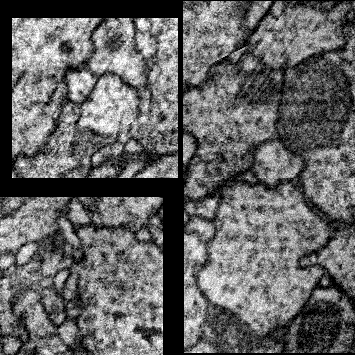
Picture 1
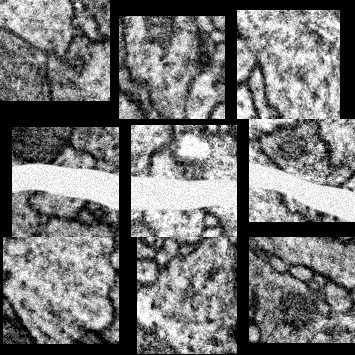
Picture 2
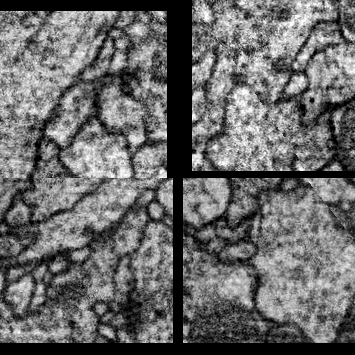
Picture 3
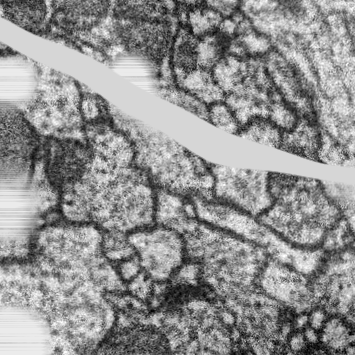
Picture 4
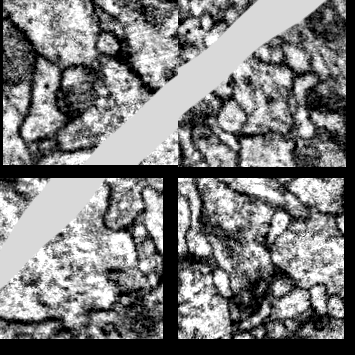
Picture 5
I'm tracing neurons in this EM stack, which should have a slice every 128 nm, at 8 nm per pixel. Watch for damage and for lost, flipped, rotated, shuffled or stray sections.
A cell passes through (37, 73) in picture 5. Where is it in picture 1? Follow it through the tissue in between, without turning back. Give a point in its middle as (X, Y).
(272, 164)

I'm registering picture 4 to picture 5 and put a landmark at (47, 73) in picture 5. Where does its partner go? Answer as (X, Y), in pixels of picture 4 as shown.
(36, 156)

